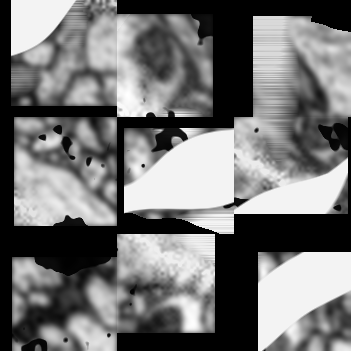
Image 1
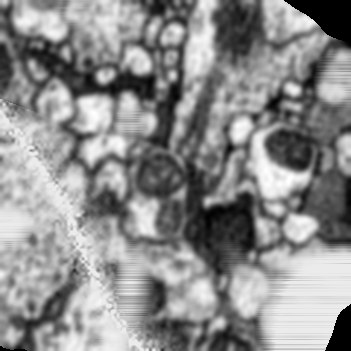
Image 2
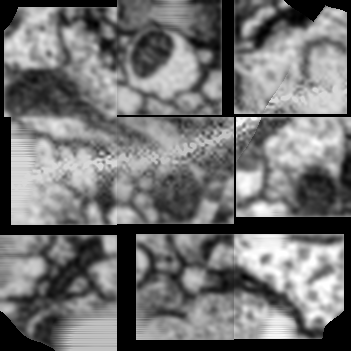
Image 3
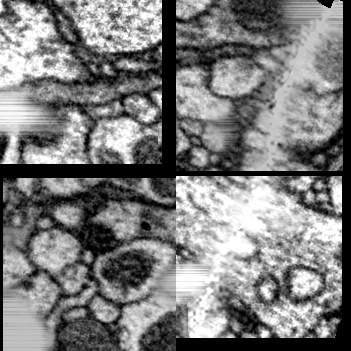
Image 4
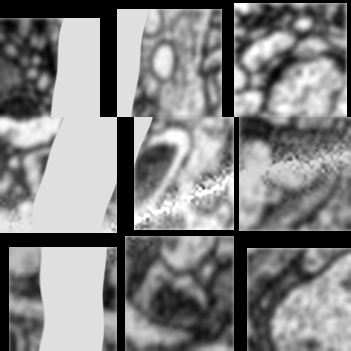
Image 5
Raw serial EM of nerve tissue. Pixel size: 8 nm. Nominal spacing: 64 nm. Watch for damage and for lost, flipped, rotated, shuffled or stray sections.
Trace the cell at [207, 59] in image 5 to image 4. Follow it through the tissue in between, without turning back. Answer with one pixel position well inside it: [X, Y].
[299, 184]

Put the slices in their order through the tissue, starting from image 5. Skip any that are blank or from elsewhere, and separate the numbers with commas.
5, 4, 1, 2, 3

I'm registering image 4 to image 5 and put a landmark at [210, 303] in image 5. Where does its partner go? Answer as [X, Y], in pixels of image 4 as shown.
[74, 96]

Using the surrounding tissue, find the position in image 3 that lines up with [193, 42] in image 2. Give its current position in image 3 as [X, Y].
[56, 128]

